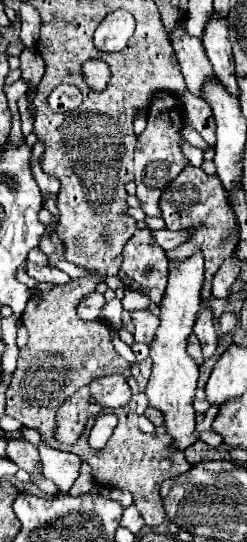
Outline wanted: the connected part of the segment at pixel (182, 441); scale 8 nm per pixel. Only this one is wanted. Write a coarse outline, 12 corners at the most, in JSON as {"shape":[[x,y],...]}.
{"shape":[[204,257],[170,265],[144,393],[172,449],[194,435],[198,365],[186,353]]}

